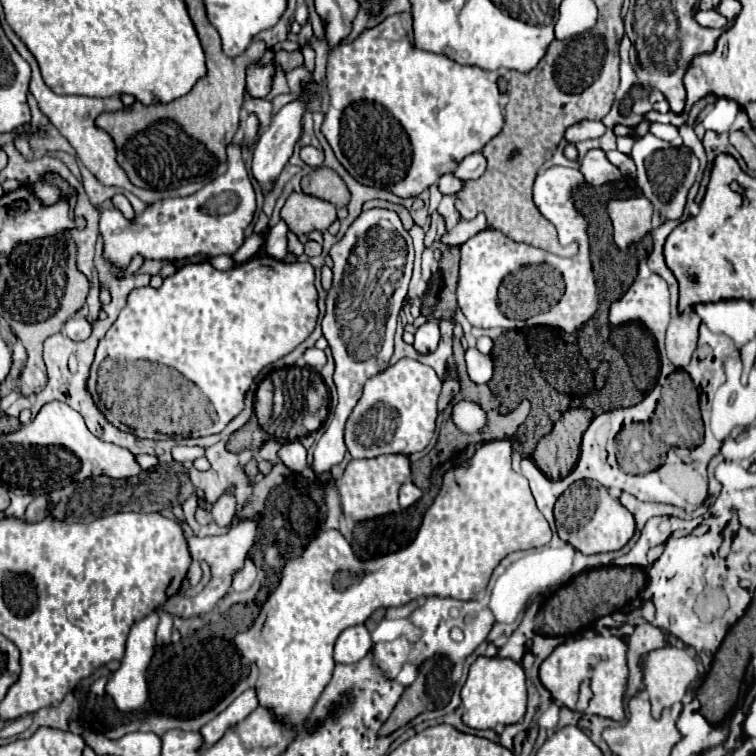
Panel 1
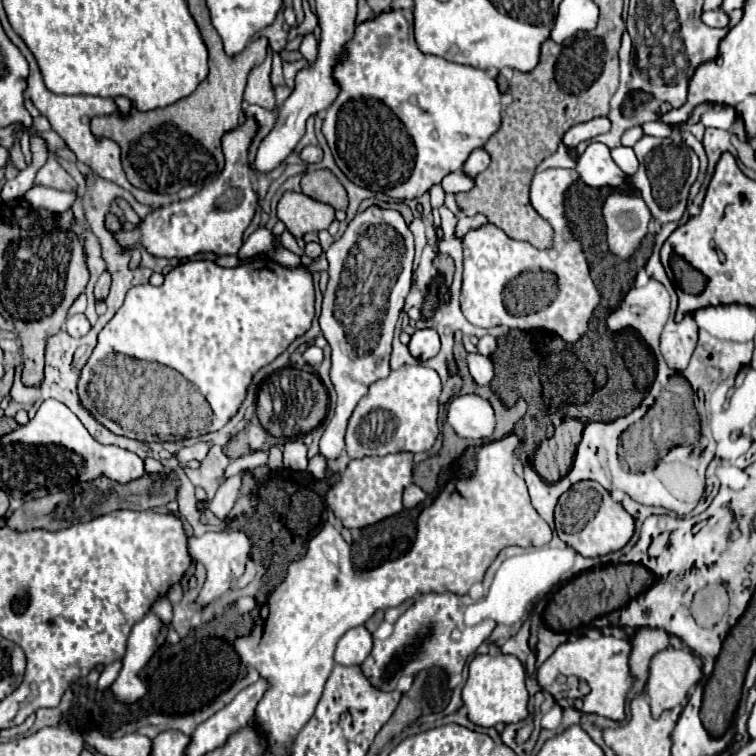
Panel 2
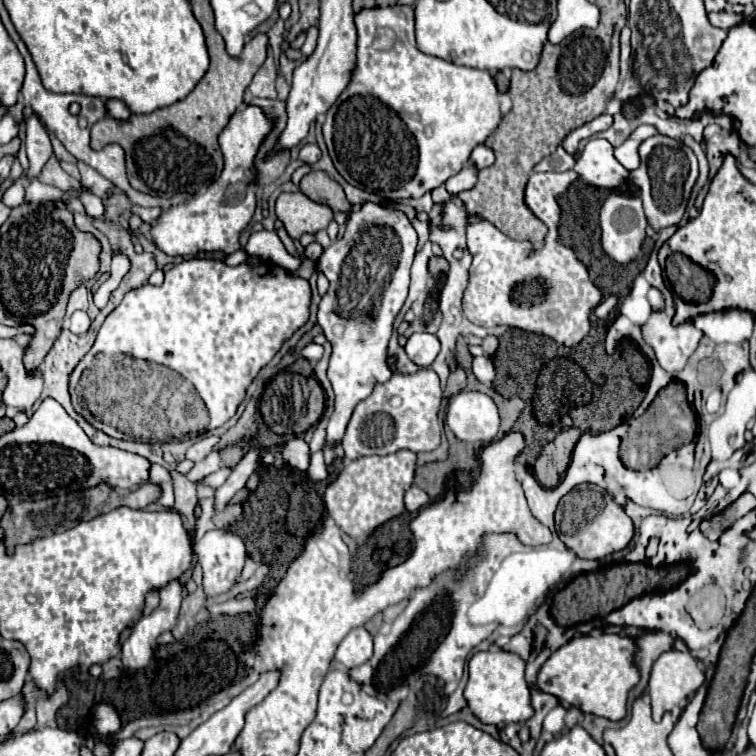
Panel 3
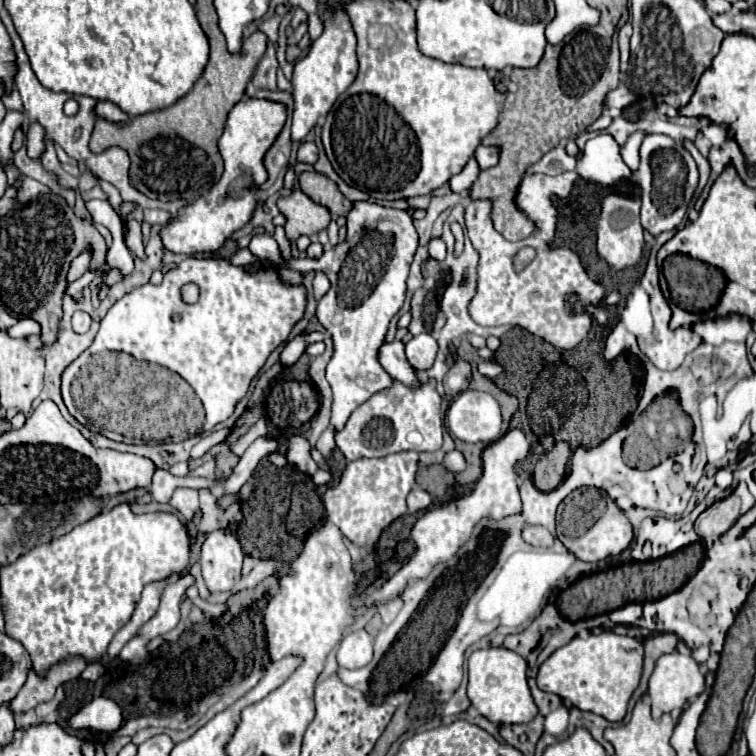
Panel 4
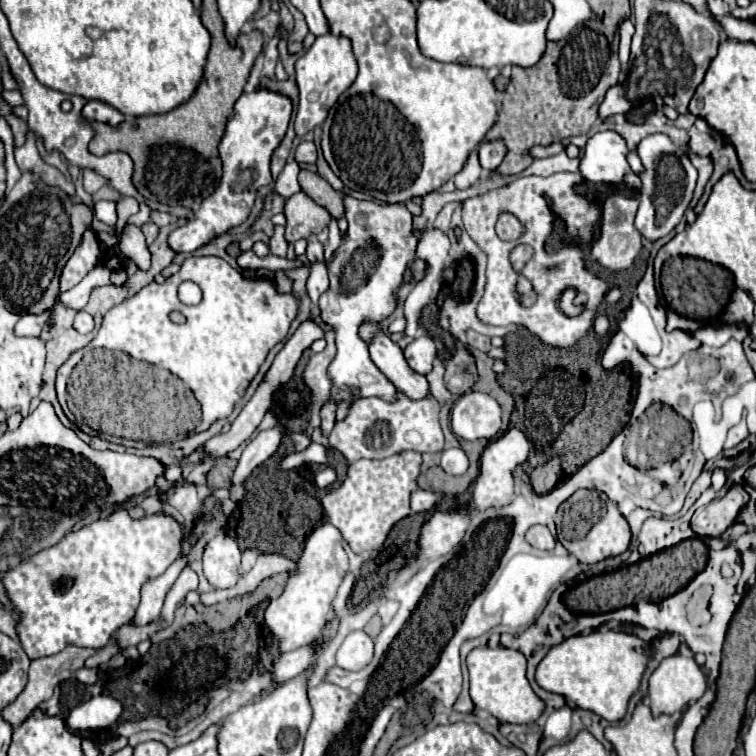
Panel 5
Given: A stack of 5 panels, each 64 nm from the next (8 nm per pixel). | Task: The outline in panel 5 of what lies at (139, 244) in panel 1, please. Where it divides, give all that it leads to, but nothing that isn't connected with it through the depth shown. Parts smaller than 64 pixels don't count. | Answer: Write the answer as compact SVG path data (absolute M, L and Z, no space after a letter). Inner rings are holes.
M258 90L242 94L238 98L238 102L234 104L234 114L228 120L226 132L218 146L224 164L222 180L214 190L214 194L202 200L200 208L186 220L186 224L170 232L168 246L174 252L194 252L210 244L214 238L226 234L228 230L240 226L248 218L258 188L272 182L270 156L286 134L290 114L292 114L292 102L276 92Z

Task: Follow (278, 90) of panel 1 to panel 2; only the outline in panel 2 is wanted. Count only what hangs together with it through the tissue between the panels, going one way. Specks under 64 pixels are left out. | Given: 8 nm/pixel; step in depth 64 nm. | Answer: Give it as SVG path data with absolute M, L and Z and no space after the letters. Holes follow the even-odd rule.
M274 52L271 72L271 84L273 87L284 84L284 75L282 68L282 59L279 53Z

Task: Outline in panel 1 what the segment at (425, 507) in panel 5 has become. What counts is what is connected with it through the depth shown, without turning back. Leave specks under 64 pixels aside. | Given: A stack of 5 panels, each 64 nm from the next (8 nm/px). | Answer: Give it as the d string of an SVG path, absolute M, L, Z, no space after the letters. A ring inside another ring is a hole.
M406 480L402 484L402 488L400 488L400 506L402 506L402 510L406 510L408 506L412 506L416 500L420 500L420 496L422 496L422 490L416 488L412 484L412 480Z

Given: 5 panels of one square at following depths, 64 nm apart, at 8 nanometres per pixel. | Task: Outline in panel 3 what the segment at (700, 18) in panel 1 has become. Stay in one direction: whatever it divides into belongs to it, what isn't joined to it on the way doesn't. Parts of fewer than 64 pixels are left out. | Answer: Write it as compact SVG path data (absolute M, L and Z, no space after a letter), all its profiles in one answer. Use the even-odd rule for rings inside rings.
M710 12L708 14L710 24L716 28L722 28L722 30L730 30L732 26L742 22L744 18L746 18L746 14L734 14L734 12Z

